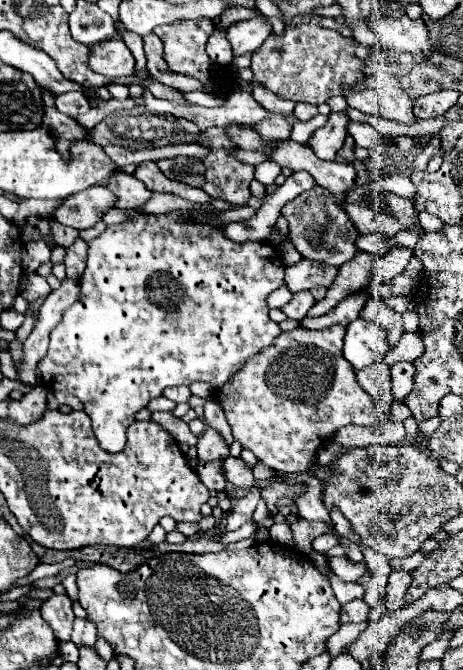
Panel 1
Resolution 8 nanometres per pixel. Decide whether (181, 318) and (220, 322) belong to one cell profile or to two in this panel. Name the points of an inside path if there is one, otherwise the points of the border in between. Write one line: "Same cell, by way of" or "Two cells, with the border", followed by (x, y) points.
Same cell, by way of (201, 323)

